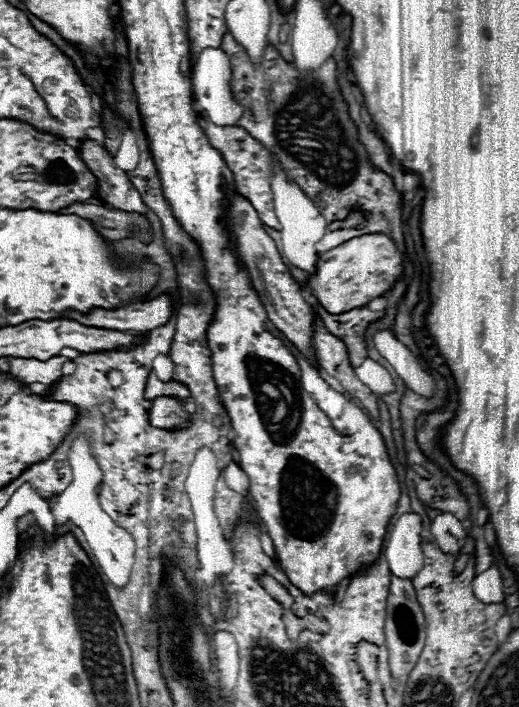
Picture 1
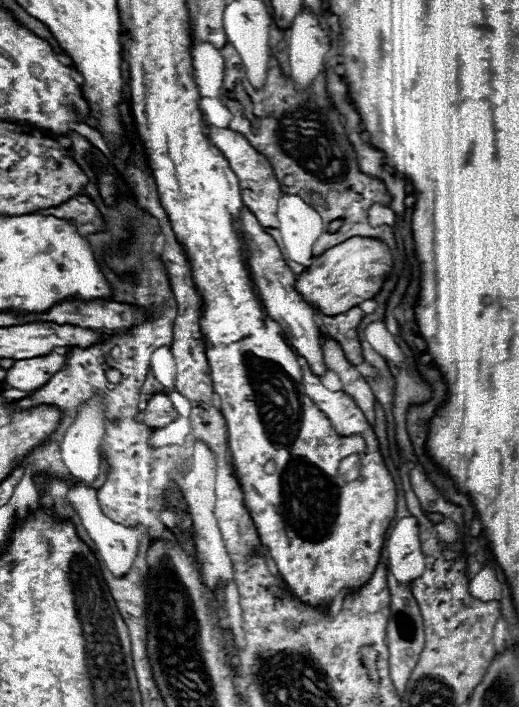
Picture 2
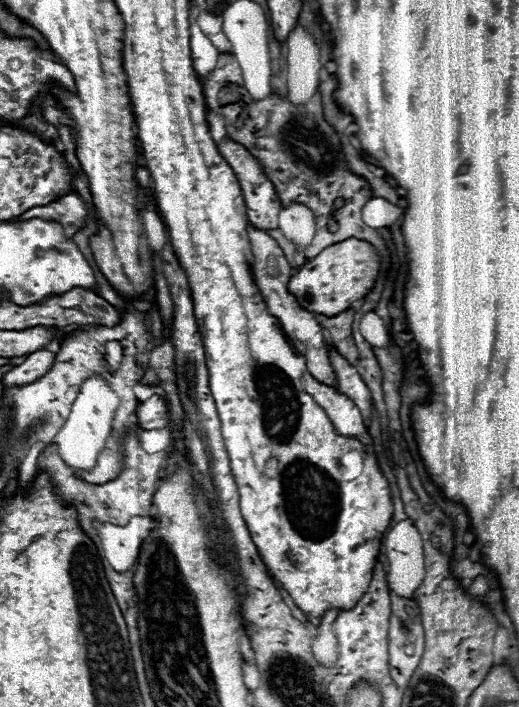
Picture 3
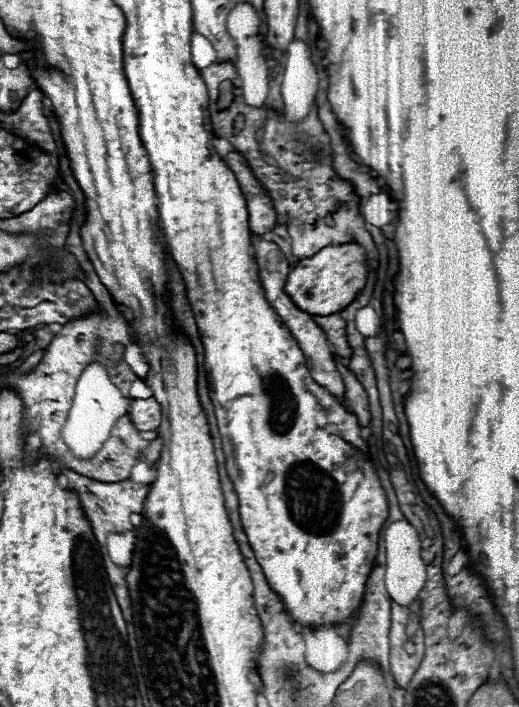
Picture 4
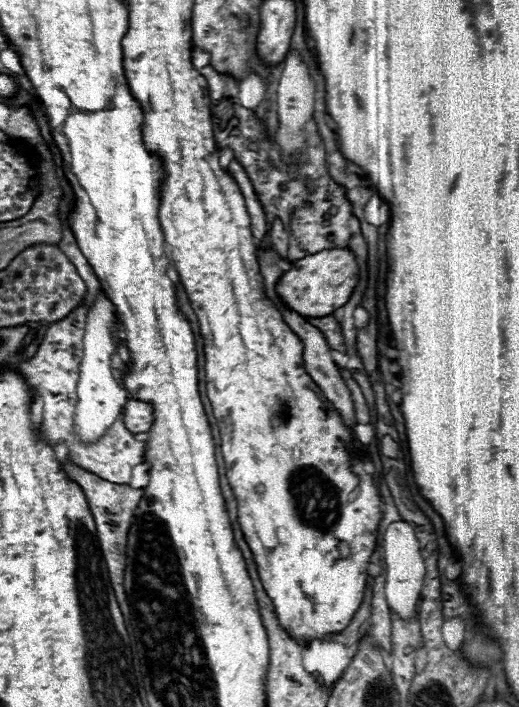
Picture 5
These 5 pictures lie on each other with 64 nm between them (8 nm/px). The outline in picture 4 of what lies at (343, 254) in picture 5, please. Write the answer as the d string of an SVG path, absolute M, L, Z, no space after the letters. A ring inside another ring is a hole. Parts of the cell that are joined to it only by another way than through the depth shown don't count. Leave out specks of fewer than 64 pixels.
M340 244L322 248L316 256L302 258L288 274L284 292L292 296L292 302L312 316L330 316L332 312L344 310L366 284L366 256L358 244Z

